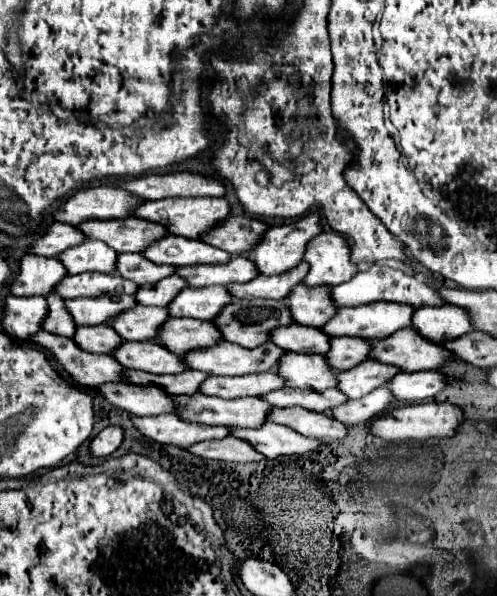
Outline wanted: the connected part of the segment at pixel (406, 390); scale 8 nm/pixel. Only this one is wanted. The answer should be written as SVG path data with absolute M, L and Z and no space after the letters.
M438 370L428 372L398 372L392 380L388 380L388 390L392 392L396 402L424 402L434 398L444 388L446 376Z

